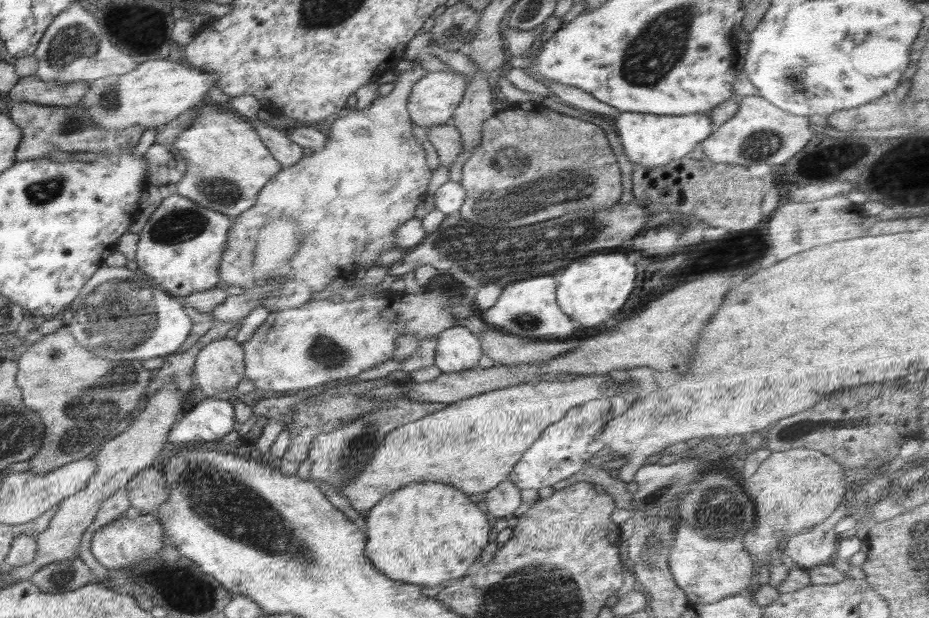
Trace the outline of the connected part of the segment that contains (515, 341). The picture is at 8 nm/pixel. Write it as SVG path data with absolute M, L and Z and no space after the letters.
M497 328L486 330L478 336L483 354L489 356L500 365L538 364L548 362L556 356L564 356L566 352L578 348L578 340L554 340L542 342L510 333Z

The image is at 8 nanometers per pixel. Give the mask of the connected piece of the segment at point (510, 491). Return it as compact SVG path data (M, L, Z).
M506 479L486 492L482 501L483 509L496 518L513 516L513 512L520 506L521 489L514 486L510 479Z

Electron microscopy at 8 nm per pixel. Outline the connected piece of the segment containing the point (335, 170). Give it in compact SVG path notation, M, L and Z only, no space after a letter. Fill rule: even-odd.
M412 60L412 70L398 72L398 83L388 96L377 97L364 110L352 110L346 116L340 115L332 119L327 130L328 143L324 147L316 147L314 152L303 157L297 164L282 168L274 178L270 179L258 193L250 212L239 215L236 224L228 231L226 250L220 262L220 282L218 287L242 286L244 289L266 285L268 281L278 281L278 290L274 290L268 298L262 300L261 306L270 312L292 309L309 300L314 300L324 292L330 281L348 280L357 276L360 267L368 268L377 265L374 260L388 250L396 247L396 228L414 217L416 206L426 196L432 172L426 165L425 151L414 139L412 123L409 119L407 102L412 88L428 71L424 70L421 61ZM282 214L292 214L302 226L304 242L300 244L294 258L290 258L284 266L268 274L258 276L254 270L254 253L256 253L256 236L268 220L274 220Z

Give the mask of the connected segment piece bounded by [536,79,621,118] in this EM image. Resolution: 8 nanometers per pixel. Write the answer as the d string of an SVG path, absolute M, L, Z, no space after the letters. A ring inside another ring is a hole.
M543 79L536 80L539 80L542 84L548 86L550 91L554 95L560 97L564 104L579 108L583 112L589 111L590 113L596 113L596 115L598 114L599 116L608 115L614 118L617 118L621 114L621 111L614 108L614 106L609 106L604 102L600 102L600 100L593 98L590 94L587 94L578 88L555 84L555 82Z

